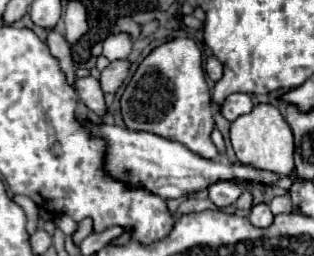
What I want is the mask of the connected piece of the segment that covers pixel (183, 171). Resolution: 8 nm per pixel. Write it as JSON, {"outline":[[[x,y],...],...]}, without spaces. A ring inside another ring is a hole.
{"outline":[[[88,126],[96,136],[108,142],[106,154],[106,170],[132,186],[146,186],[150,192],[160,194],[162,198],[182,198],[200,190],[206,190],[218,180],[232,180],[232,182],[246,182],[246,184],[262,184],[274,186],[280,176],[268,170],[258,170],[244,164],[230,164],[230,162],[216,162],[206,160],[182,146],[180,142],[172,142],[168,138],[150,134],[150,132],[134,132],[120,126]]]}

